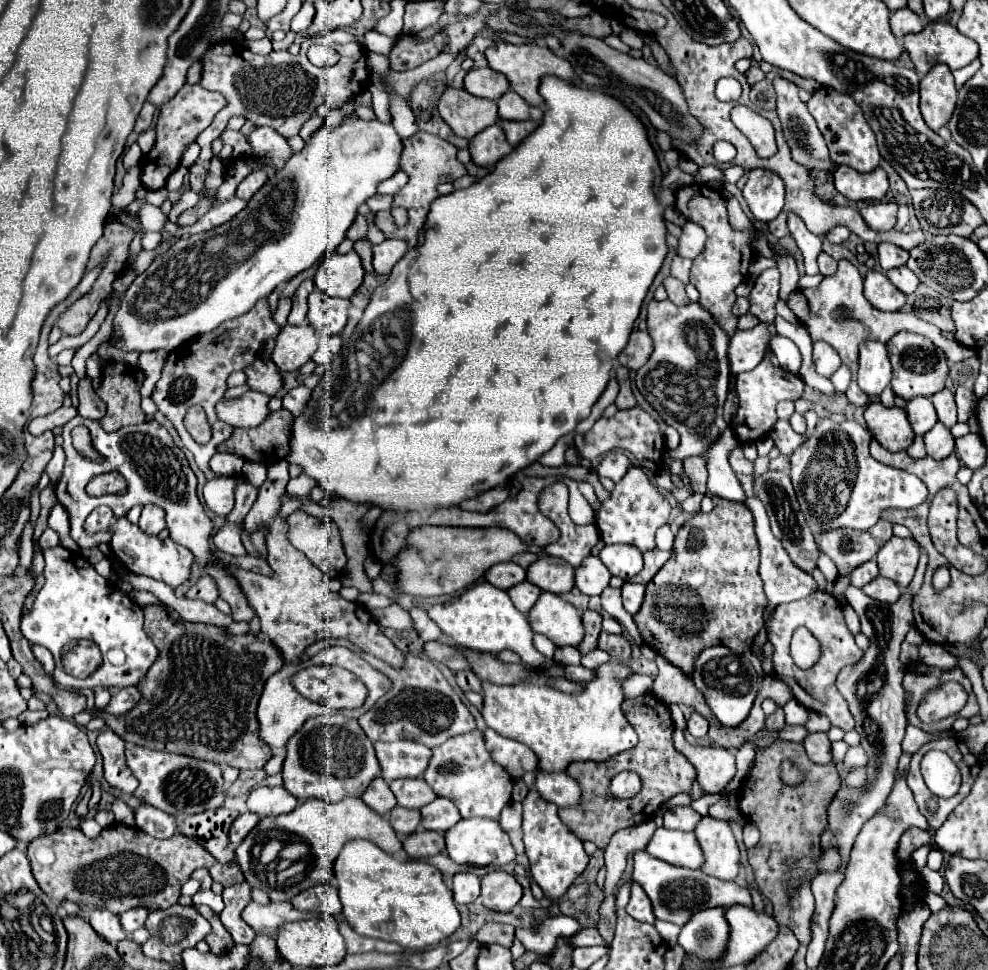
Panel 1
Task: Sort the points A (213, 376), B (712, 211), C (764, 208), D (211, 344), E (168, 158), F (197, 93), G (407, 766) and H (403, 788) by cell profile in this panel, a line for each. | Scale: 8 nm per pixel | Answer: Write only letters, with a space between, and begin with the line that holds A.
A D
B
C
E F
G
H

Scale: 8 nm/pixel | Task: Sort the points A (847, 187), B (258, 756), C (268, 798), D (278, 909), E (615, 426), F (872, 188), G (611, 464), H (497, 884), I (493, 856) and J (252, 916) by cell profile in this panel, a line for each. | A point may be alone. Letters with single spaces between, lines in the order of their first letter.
A F
B
C
D J
E
G
H
I

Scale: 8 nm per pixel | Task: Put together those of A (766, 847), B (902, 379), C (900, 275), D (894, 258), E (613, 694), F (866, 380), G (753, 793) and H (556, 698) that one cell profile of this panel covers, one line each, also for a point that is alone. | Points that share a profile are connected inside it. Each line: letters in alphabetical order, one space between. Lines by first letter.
A G
B
C
D
E H
F

